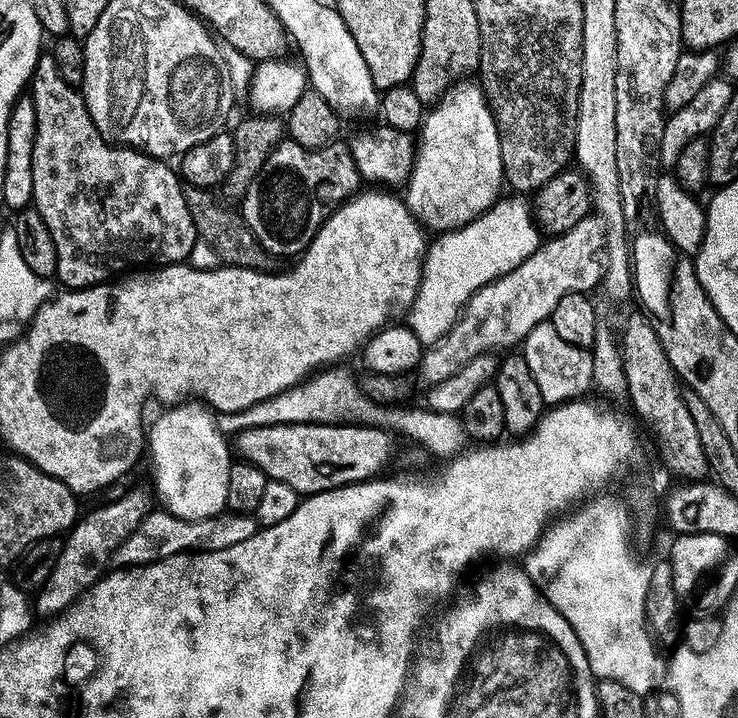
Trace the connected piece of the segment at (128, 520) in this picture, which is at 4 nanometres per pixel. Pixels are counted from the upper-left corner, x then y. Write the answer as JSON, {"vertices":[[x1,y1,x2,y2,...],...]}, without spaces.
{"vertices":[[142,488,128,491,120,500,108,506,100,506,90,514,86,513,72,528,64,550,59,556,58,566,48,580,43,591,36,598,36,610,42,617,56,618,64,615,77,600,104,578,108,566,113,561,116,551,124,545,138,530,146,517,151,515,154,505,153,493]]}

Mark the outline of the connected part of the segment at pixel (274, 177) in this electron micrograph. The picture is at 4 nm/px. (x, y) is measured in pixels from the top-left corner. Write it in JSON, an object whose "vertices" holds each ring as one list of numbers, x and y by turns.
{"vertices":[[288,138,273,150,256,175,256,181,242,201,242,217,261,246,273,257,296,258,308,251,329,216,341,204,348,203,361,188,362,177,347,143,304,148]]}

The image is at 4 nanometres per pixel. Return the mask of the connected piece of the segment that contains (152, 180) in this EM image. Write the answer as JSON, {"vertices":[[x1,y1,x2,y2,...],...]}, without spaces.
{"vertices":[[45,54,40,58,40,65,32,76,30,95,34,102,34,110,38,110,38,138,34,142,34,198,32,203,36,212,42,214,42,222,46,222,46,226,54,238,54,246,58,246,56,276,64,283,63,287,68,290,94,288,98,284,109,283,113,278,119,277,129,270,144,270,149,266,171,266,188,262,198,237,190,208,186,202,186,188,177,169,171,163,155,160,153,156,147,156,144,152,136,152,132,148,117,146,104,140,98,126,94,126,94,118,90,118,90,110,86,106,83,95,77,89,71,88,62,78,62,74,58,74,58,66,50,54]]}

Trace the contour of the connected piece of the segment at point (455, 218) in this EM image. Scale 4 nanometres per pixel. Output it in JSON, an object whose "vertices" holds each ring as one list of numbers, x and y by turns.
{"vertices":[[461,82,452,88,443,100,425,115,424,123,418,132,414,167,406,185,406,203,413,216,429,233,434,232,433,234,456,232,486,215,501,197,500,187,503,189,506,184,496,115,492,113,483,87,476,82,468,83,472,82]]}

